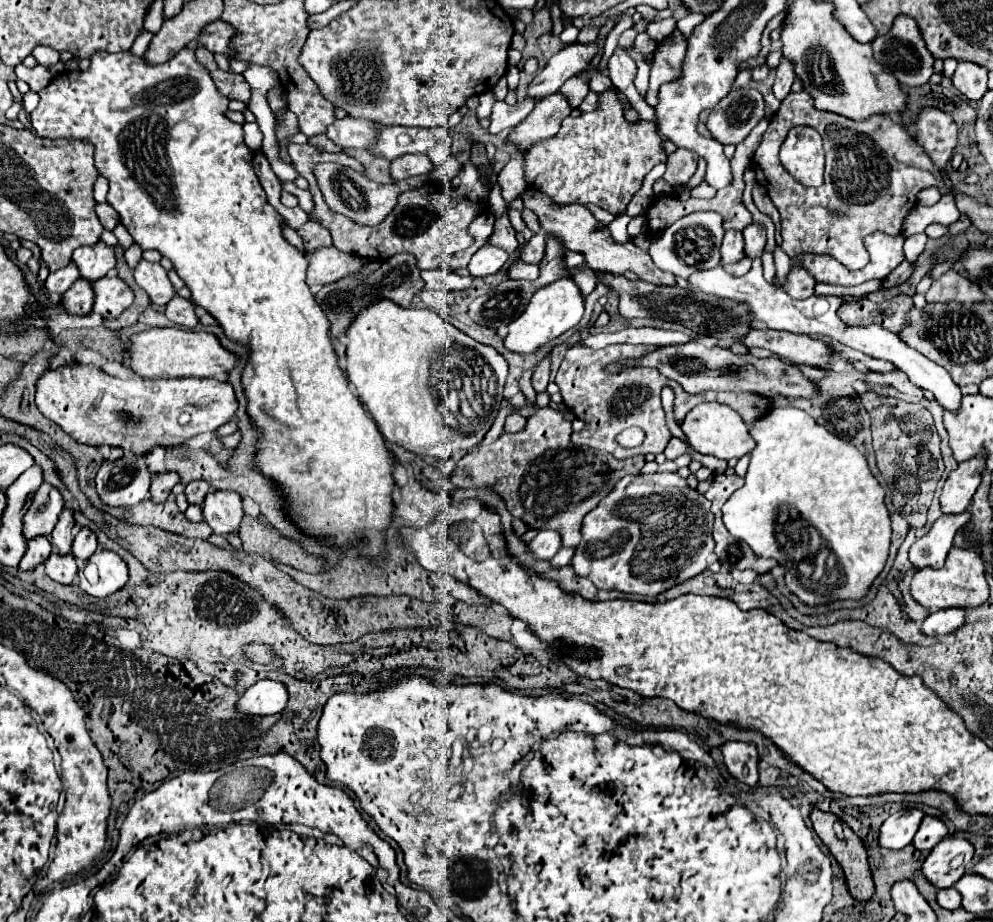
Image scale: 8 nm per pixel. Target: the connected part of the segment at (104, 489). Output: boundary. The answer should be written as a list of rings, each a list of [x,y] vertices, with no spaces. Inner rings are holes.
[[[125,452],[117,462],[105,462],[95,476],[95,490],[107,506],[135,506],[149,496],[149,470],[145,456]]]

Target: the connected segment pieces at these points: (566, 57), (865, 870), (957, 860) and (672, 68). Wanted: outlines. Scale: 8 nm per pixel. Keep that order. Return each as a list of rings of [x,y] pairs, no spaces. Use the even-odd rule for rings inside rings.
[[[569,44],[559,54],[555,54],[547,66],[531,80],[527,86],[527,96],[535,102],[543,100],[545,96],[555,94],[565,80],[575,76],[579,70],[583,70],[595,56],[599,54],[599,44]]]
[[[813,810],[811,814],[811,822],[813,822],[813,830],[817,832],[817,836],[823,840],[823,844],[829,848],[829,852],[833,854],[833,858],[839,862],[839,866],[843,868],[845,872],[845,882],[849,886],[849,894],[859,900],[859,902],[867,902],[875,896],[875,884],[873,884],[873,878],[871,878],[871,870],[869,870],[869,864],[867,864],[867,850],[863,846],[863,842],[855,836],[855,832],[845,824],[841,822],[837,816],[833,814],[827,814],[827,812],[819,812],[819,810]]]
[[[947,836],[929,852],[921,872],[935,888],[951,888],[967,872],[971,858],[973,846],[967,840]]]
[[[679,30],[673,32],[675,38],[671,44],[661,44],[655,52],[655,60],[651,64],[651,80],[649,80],[649,92],[645,102],[649,106],[657,106],[657,92],[661,84],[673,82],[681,78],[681,64],[685,58],[685,48],[687,42]]]

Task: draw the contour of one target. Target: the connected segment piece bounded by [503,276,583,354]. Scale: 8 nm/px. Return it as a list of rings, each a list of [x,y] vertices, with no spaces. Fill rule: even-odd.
[[[565,276],[561,280],[555,280],[553,284],[537,290],[525,308],[525,312],[509,324],[509,332],[505,336],[505,348],[517,354],[533,354],[541,350],[545,344],[561,336],[563,332],[575,328],[583,316],[583,298],[577,288],[577,284]]]

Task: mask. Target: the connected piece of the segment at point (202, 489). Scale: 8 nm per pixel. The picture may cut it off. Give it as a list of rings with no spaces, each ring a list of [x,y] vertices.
[[[195,480],[191,484],[185,486],[185,496],[187,496],[187,502],[189,504],[203,504],[205,496],[209,492],[209,484],[207,482],[201,482],[201,480]]]

